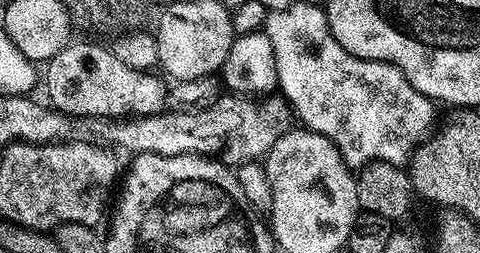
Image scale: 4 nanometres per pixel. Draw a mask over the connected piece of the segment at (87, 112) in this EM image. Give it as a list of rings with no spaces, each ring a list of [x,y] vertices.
[[[83,40],[68,42],[57,56],[53,56],[45,64],[47,75],[42,75],[41,82],[47,85],[46,101],[63,114],[69,114],[72,118],[126,118],[128,116],[142,116],[145,114],[157,114],[164,107],[163,97],[167,94],[167,86],[162,77],[153,78],[153,74],[142,70],[134,70],[114,55],[111,48],[100,44],[95,40]]]

